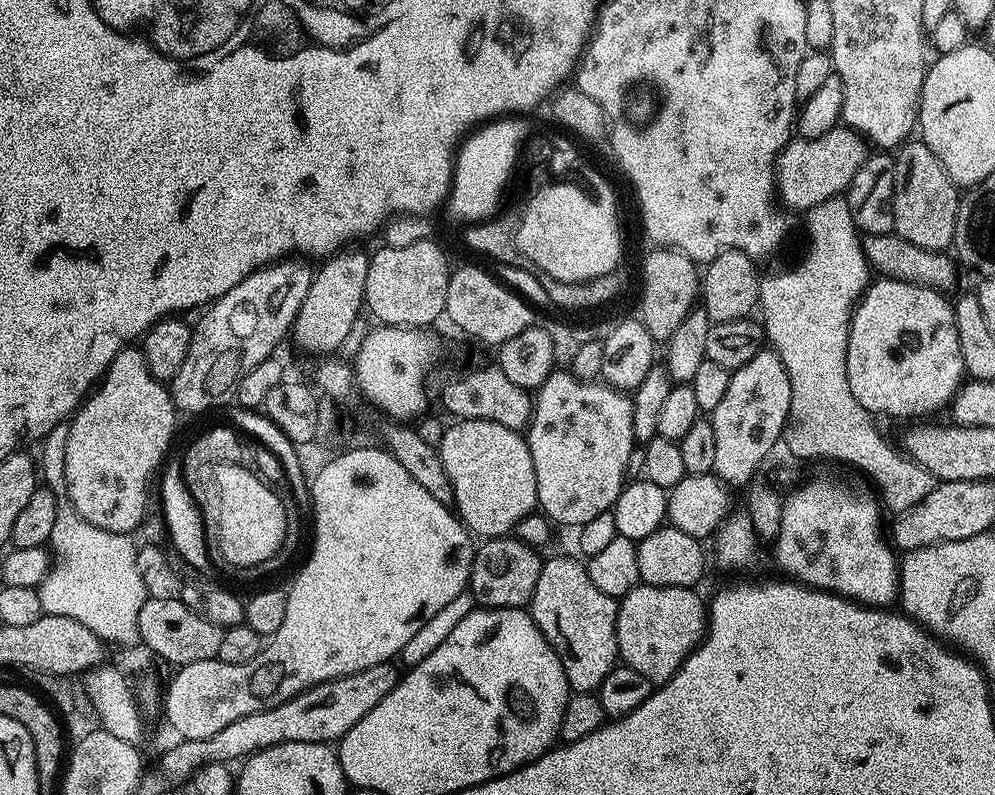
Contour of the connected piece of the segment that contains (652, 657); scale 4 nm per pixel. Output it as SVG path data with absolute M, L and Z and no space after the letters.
M643 582L631 588L625 596L619 597L616 606L616 650L619 659L622 661L623 667L638 670L638 674L642 674L642 678L646 678L653 686L659 686L666 683L671 676L682 666L682 662L688 655L696 649L697 646L705 639L706 629L708 626L709 613L706 611L706 600L699 596L696 588L683 588L682 586L654 586L653 584L645 584Z

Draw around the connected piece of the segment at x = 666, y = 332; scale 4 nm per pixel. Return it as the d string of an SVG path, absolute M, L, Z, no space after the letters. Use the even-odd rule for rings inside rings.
M657 247L644 260L644 289L640 292L638 318L652 335L653 341L667 342L682 326L682 318L697 303L702 283L697 261L691 260L684 252L674 248ZM697 268L697 272L696 272Z

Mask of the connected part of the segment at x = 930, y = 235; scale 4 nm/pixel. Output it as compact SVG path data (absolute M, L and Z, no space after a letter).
M919 138L909 139L899 145L894 159L896 173L892 195L892 227L895 235L906 238L906 242L914 242L914 246L922 246L922 250L944 252L951 249L956 239L956 215L962 199L958 185L952 181L950 174L946 174L942 162L934 158L932 151Z

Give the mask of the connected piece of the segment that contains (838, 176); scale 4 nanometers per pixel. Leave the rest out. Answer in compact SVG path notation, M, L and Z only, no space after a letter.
M843 126L834 127L818 138L789 140L776 159L776 194L779 203L789 213L804 214L809 208L847 193L854 174L858 174L869 155L870 148L864 137L854 129Z

